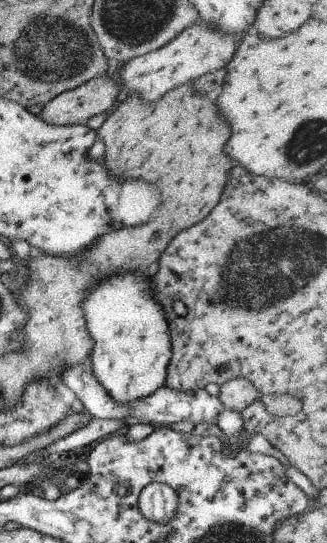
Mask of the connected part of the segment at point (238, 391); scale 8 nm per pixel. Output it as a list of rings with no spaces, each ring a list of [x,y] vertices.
[[[235,377],[223,384],[218,385],[218,399],[221,401],[224,410],[241,412],[257,400],[258,392],[246,378]]]

